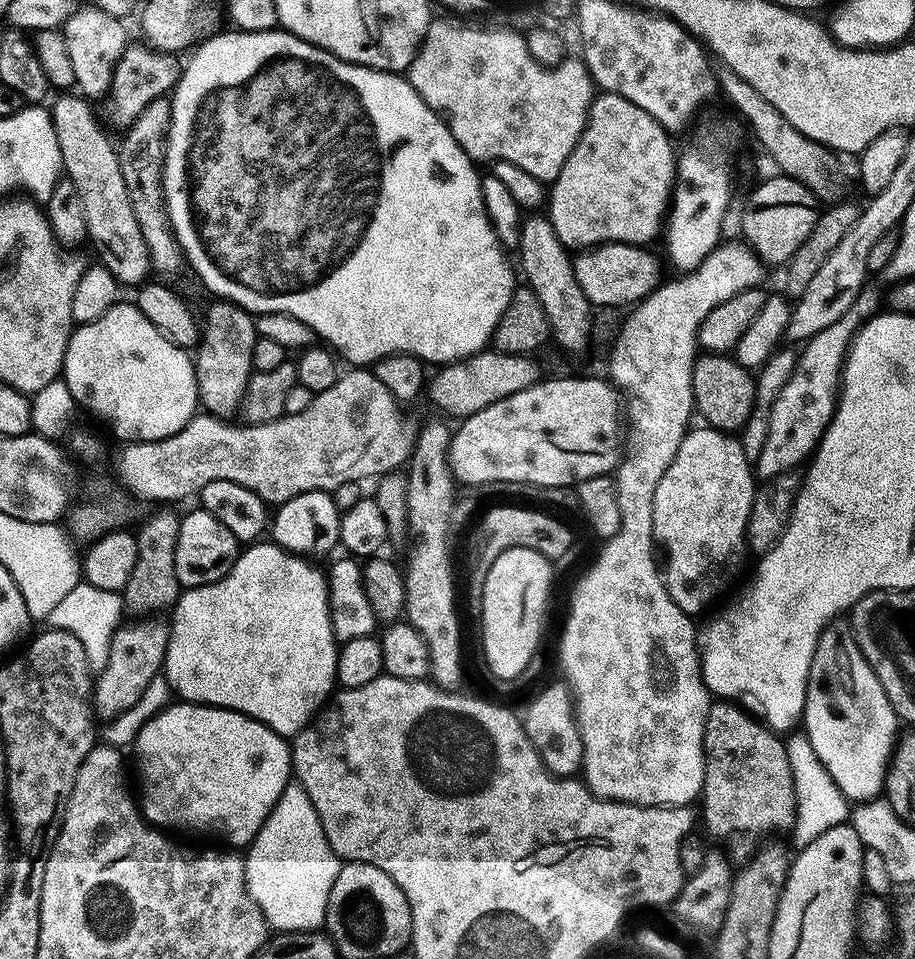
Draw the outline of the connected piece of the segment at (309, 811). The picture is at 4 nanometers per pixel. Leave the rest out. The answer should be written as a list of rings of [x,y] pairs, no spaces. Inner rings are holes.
[[[290,782],[247,849],[244,877],[248,893],[262,910],[269,929],[280,934],[310,932],[323,925],[330,886],[338,878],[341,863],[322,830],[314,802],[299,782]]]

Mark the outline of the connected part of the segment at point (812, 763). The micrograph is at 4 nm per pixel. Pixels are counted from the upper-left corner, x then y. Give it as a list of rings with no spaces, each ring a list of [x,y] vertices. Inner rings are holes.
[[[791,733],[785,744],[795,790],[795,822],[790,836],[794,838],[795,847],[800,848],[814,838],[820,837],[826,830],[845,823],[850,816],[850,804],[838,790],[829,772],[822,766],[821,760],[814,753],[814,748],[804,733]]]

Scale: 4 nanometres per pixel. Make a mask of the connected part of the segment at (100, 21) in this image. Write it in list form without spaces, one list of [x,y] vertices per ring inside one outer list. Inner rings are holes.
[[[94,4],[80,7],[67,17],[62,25],[74,81],[79,93],[90,100],[107,95],[112,86],[113,70],[127,48],[130,37],[119,17],[106,14]]]

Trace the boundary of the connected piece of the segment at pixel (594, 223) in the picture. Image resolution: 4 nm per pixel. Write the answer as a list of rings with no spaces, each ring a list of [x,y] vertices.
[[[604,92],[600,94],[597,100],[595,97],[591,101],[590,115],[587,124],[584,126],[584,133],[578,138],[574,150],[570,150],[570,158],[566,158],[566,162],[562,166],[558,178],[551,181],[550,191],[546,196],[546,215],[548,221],[554,226],[554,234],[563,242],[565,248],[569,250],[583,250],[593,248],[599,244],[608,243],[648,246],[651,245],[650,242],[655,236],[657,239],[661,235],[662,229],[666,224],[666,217],[672,199],[672,190],[676,182],[678,152],[677,149],[672,149],[671,139],[673,140],[673,137],[670,135],[668,129],[663,128],[650,114],[646,114],[646,110],[634,106],[634,102],[616,95],[615,92]]]

